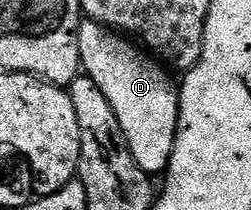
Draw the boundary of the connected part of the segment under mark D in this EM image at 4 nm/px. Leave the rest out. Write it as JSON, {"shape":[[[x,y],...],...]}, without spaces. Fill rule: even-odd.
{"shape":[[[79,24],[78,45],[85,75],[90,76],[92,82],[96,82],[100,90],[104,90],[104,98],[112,102],[112,110],[116,110],[120,130],[134,161],[147,174],[165,173],[166,167],[170,165],[174,139],[178,133],[180,88],[177,83],[170,81],[171,73],[137,43],[131,42],[117,31],[102,27],[101,24]]]}

